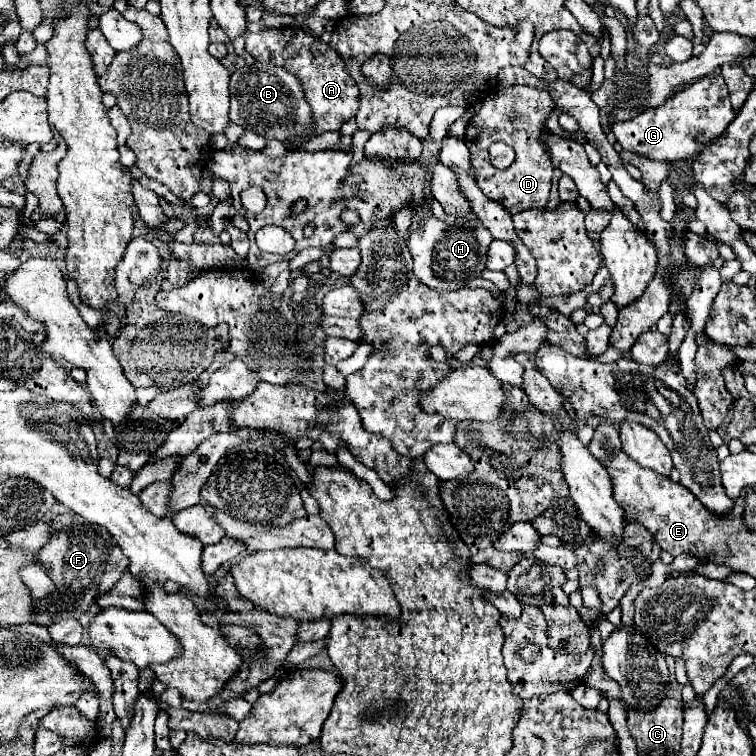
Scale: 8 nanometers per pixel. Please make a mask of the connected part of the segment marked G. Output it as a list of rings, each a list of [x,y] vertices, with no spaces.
[[[715,72],[713,76],[695,80],[695,84],[683,88],[671,100],[667,100],[667,104],[651,112],[643,112],[643,116],[637,116],[635,120],[613,124],[612,132],[617,143],[627,152],[659,162],[691,162],[703,146],[711,144],[725,132],[733,118],[735,112],[729,102],[727,84],[723,76]]]

